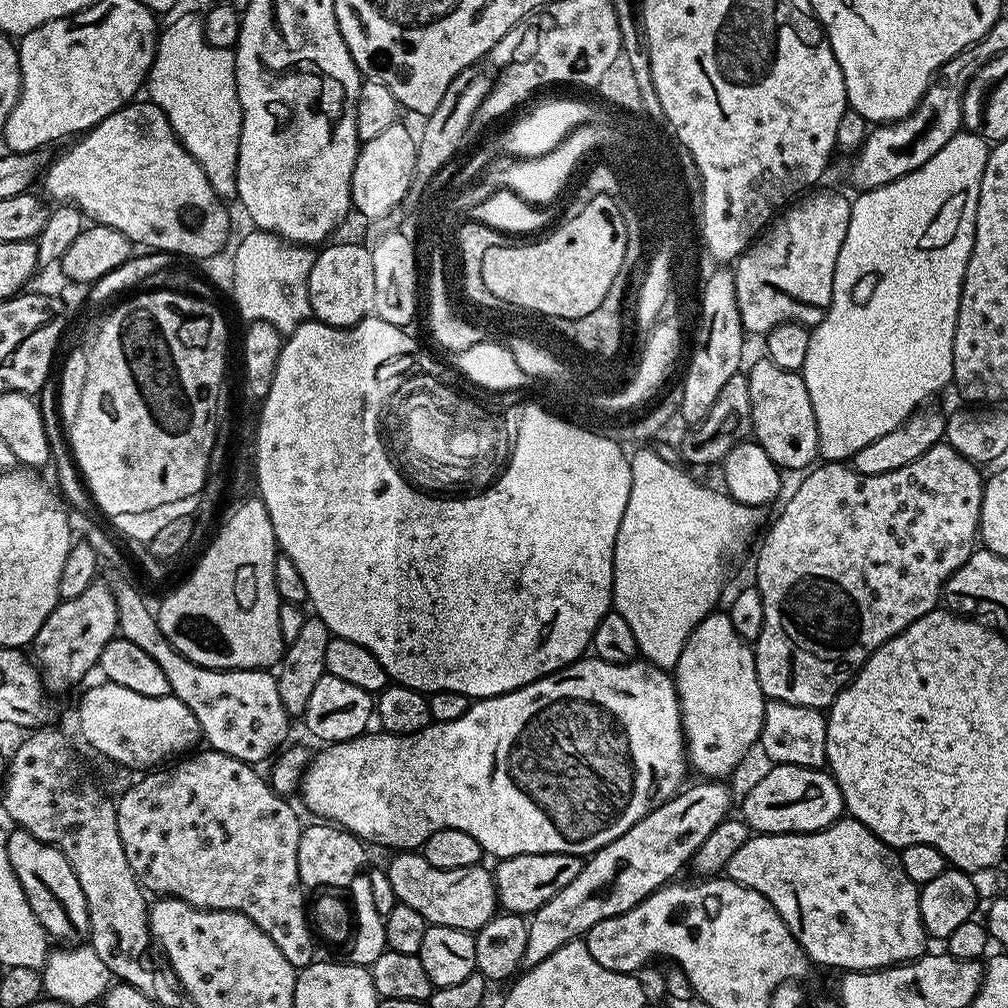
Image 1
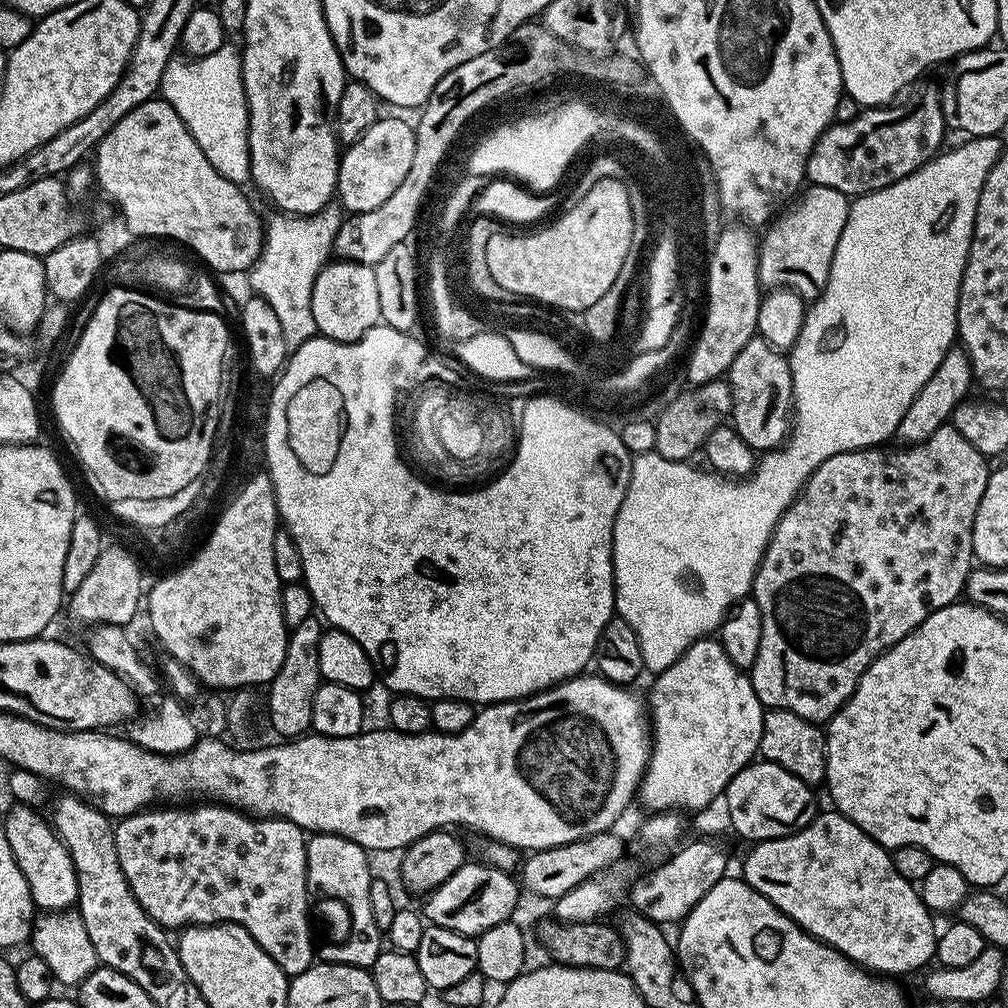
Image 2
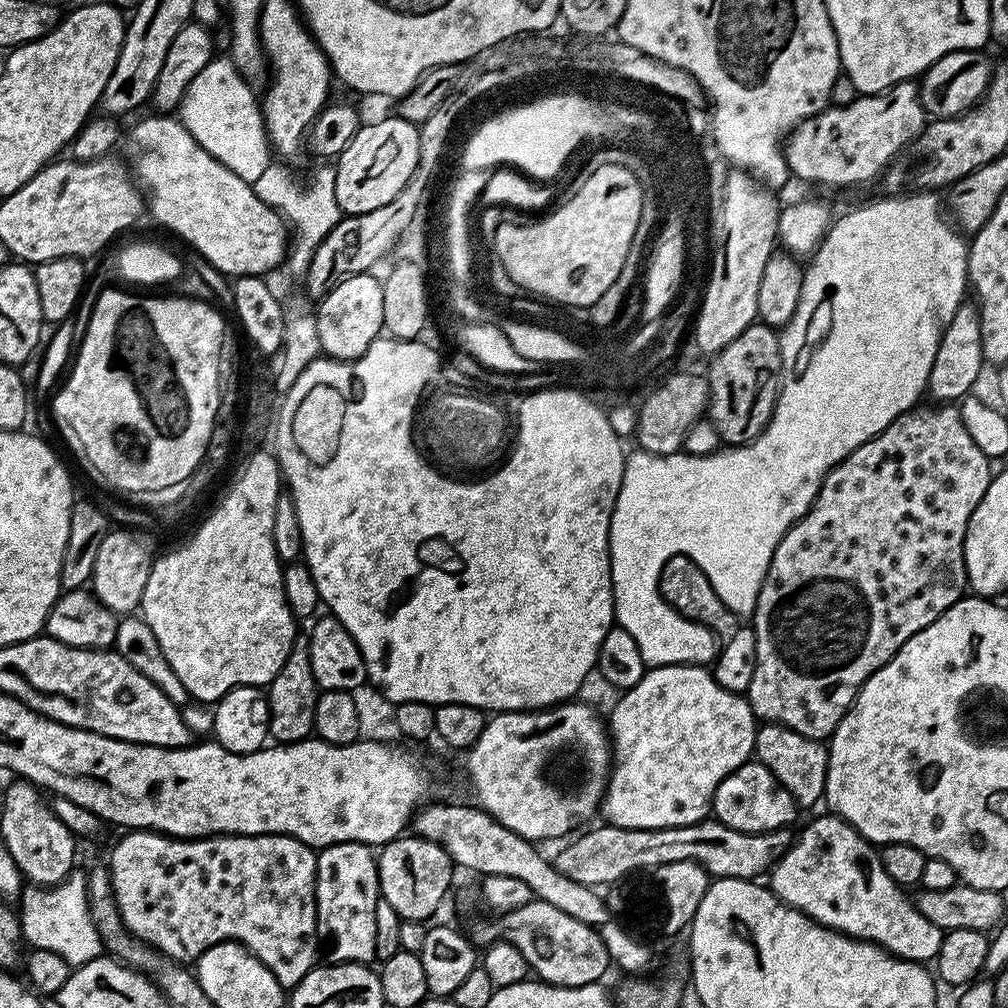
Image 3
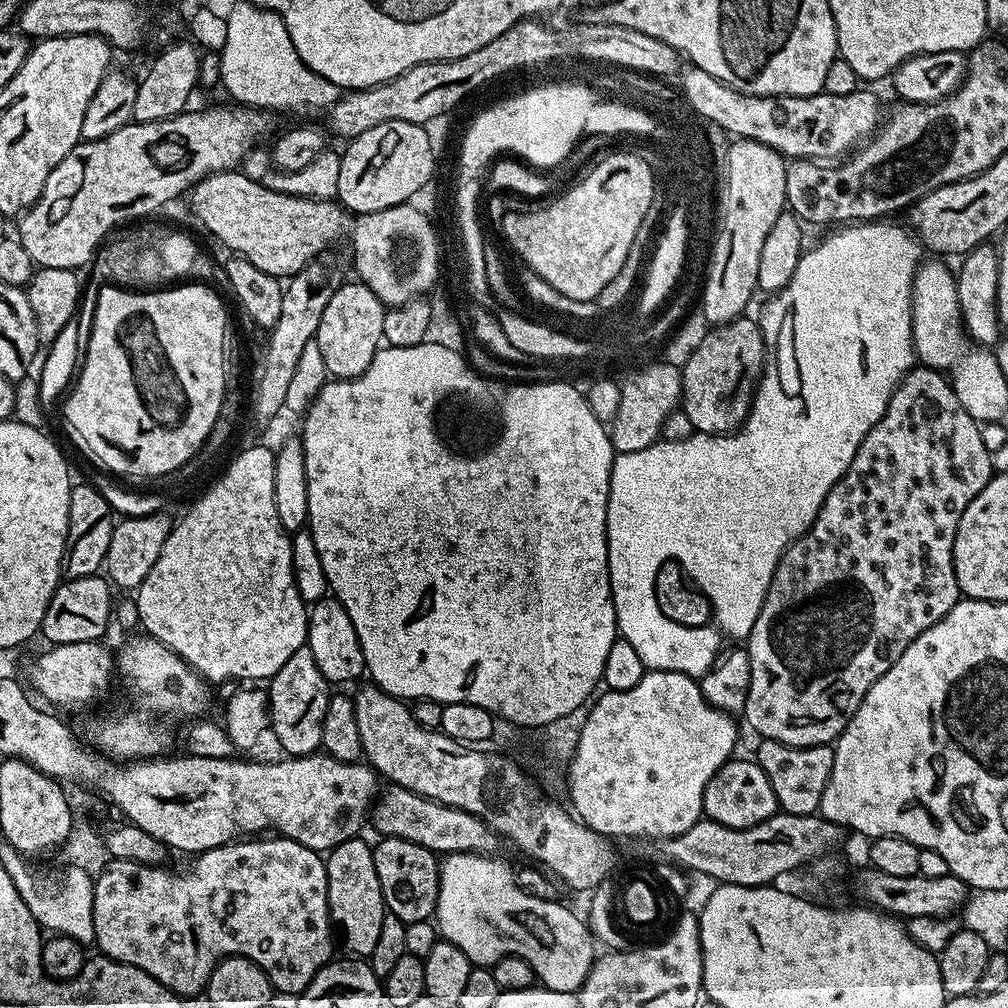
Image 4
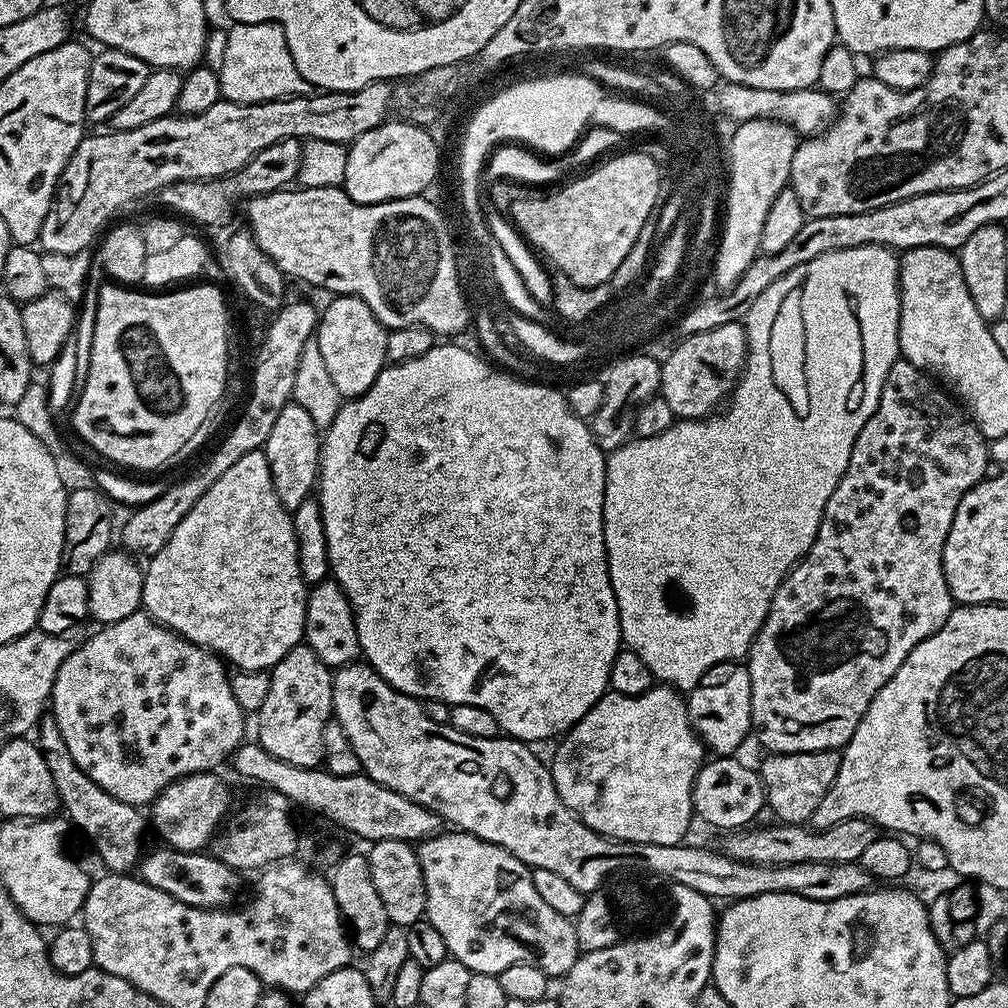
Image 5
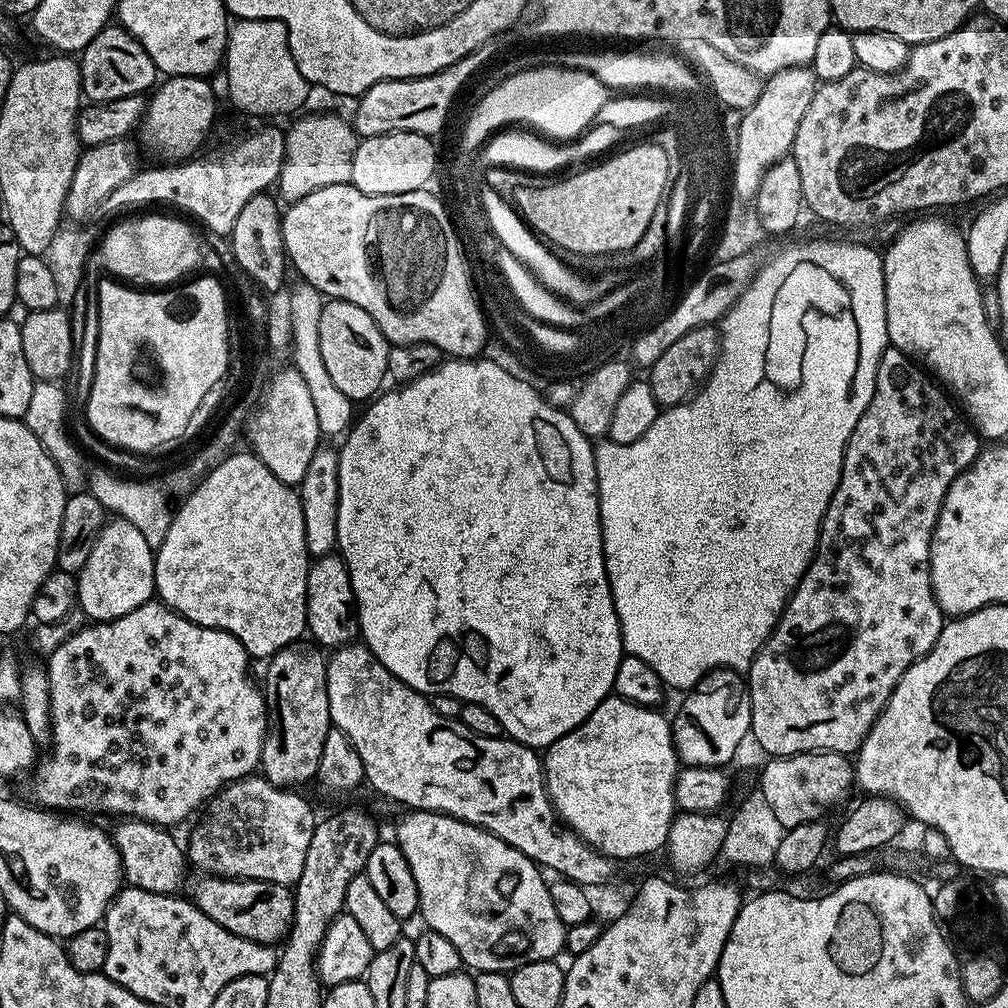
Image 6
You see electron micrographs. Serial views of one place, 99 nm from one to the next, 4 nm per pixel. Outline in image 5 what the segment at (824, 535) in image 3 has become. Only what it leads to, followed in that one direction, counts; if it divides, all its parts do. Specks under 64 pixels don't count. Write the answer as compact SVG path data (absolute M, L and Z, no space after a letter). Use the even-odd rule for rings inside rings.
M903 358L897 359L896 364L890 366L890 374L886 374L886 382L882 386L876 412L868 419L866 426L862 426L854 442L854 450L850 454L846 474L842 474L834 494L830 494L830 502L826 502L816 540L810 546L808 553L792 567L792 571L773 594L764 625L758 630L746 657L750 674L754 736L768 747L769 753L831 752L843 749L848 739L854 734L858 722L862 720L862 714L866 714L874 694L878 694L878 690L886 686L886 682L890 682L894 674L898 674L898 666L906 662L910 650L914 650L918 642L930 638L944 625L946 618L950 618L954 601L946 586L942 550L946 546L946 534L950 534L950 526L954 522L954 510L958 510L958 502L962 502L965 494L989 475L988 448L990 448L989 441L984 439L983 434L965 415L961 405L929 373L915 368L909 360Z

